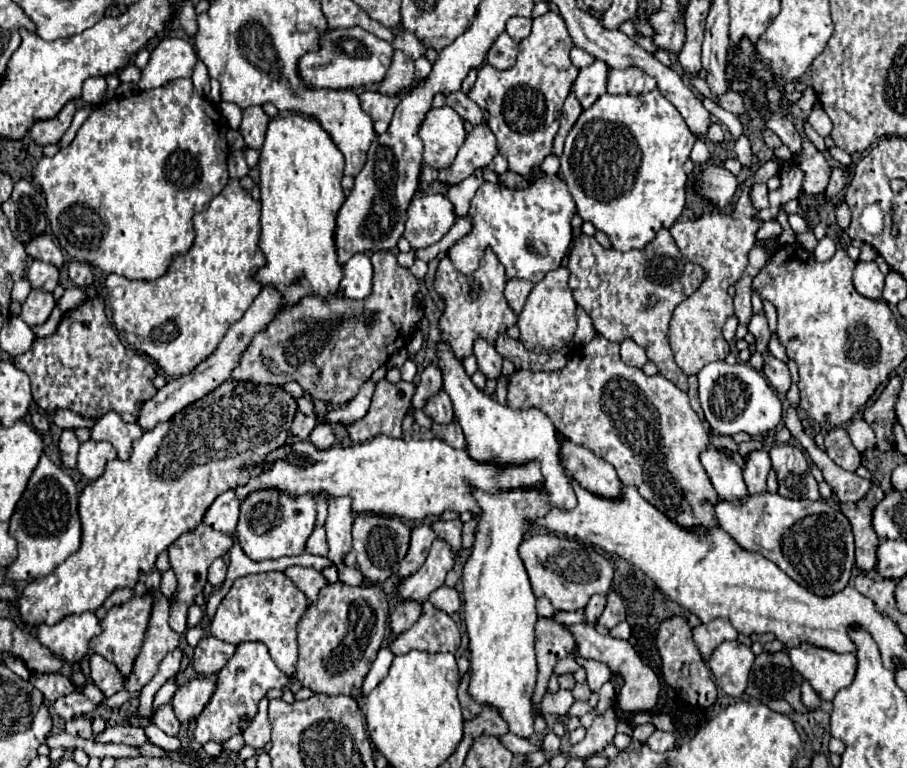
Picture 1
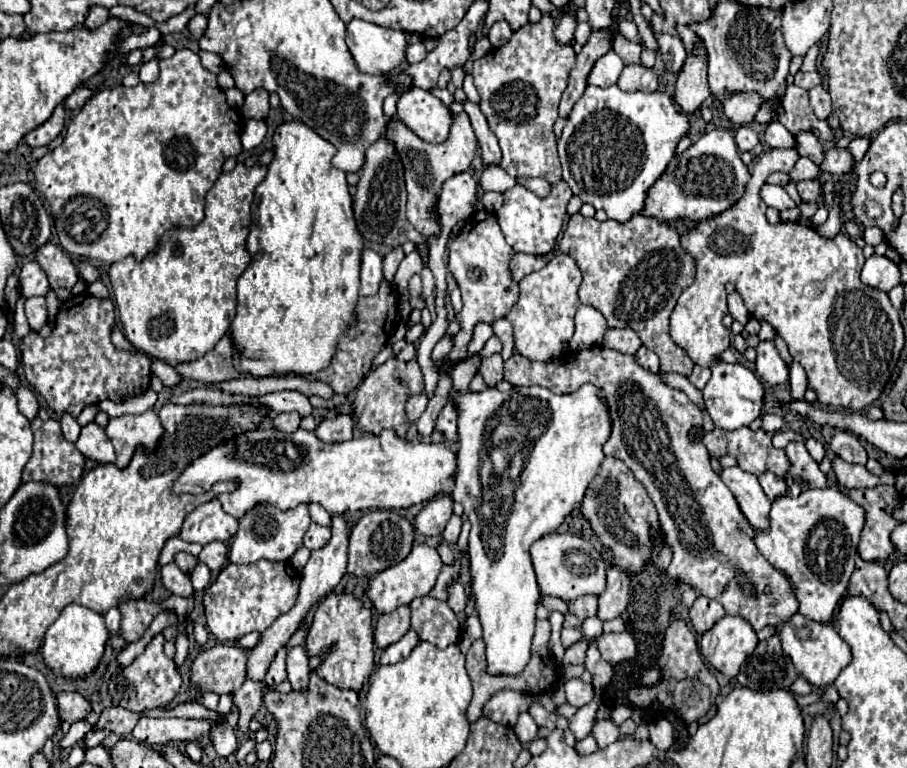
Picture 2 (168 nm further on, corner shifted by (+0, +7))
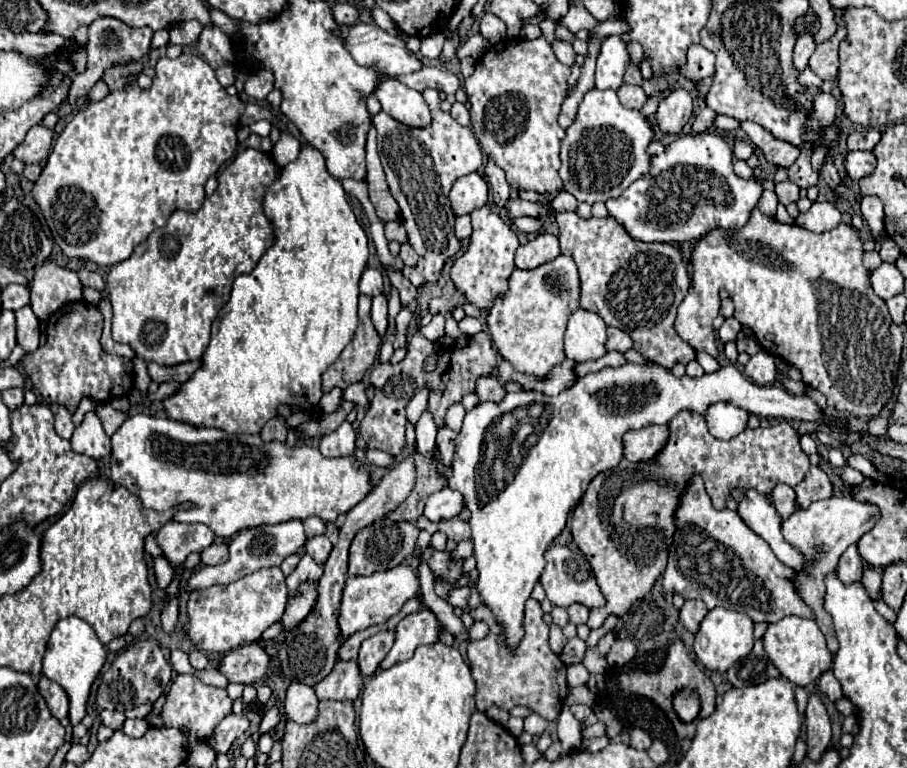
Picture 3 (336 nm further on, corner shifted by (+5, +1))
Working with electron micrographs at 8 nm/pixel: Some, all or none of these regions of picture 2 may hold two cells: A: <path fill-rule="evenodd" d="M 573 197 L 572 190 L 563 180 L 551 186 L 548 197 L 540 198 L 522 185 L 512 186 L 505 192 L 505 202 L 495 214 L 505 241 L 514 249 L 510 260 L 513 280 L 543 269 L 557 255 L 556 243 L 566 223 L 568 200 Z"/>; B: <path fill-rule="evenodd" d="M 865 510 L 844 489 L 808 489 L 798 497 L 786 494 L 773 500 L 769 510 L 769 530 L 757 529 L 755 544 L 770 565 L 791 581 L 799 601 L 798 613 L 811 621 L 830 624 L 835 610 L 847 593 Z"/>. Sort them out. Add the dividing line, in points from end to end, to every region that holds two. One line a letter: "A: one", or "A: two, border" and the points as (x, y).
A: two, border (555, 249), (544, 255), (532, 255), (520, 251), (515, 252)
B: one

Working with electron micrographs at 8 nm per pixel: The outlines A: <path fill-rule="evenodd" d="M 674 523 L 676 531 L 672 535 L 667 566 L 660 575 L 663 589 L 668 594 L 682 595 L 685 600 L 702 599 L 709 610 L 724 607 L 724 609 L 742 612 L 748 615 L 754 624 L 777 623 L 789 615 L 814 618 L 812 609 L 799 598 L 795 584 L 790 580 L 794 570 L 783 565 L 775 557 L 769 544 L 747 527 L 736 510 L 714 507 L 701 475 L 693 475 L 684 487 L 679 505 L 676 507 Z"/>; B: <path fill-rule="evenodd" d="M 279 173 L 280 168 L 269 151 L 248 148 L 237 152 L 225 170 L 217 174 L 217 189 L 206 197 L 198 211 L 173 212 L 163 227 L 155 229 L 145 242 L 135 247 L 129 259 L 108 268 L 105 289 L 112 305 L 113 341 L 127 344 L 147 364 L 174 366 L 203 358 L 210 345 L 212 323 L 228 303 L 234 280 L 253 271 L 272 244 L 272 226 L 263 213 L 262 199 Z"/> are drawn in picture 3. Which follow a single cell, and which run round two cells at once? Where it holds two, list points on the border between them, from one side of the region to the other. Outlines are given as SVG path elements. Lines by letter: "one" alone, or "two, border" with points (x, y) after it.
A: one
B: one

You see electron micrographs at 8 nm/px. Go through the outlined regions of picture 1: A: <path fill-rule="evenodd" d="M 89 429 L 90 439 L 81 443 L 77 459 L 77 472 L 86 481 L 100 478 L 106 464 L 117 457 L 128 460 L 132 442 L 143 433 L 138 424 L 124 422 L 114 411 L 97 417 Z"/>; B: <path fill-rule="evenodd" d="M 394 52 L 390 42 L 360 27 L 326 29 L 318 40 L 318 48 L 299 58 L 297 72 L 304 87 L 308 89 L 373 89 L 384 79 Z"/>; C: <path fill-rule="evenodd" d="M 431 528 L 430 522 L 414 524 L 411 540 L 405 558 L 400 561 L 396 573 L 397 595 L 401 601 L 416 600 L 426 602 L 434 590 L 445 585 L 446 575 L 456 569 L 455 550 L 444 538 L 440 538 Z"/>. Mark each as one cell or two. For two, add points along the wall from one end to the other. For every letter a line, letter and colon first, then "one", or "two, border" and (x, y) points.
A: two, border (90, 439), (107, 441), (114, 448), (117, 456)
B: one
C: two, border (437, 536), (431, 542), (427, 555), (419, 568), (396, 585)

